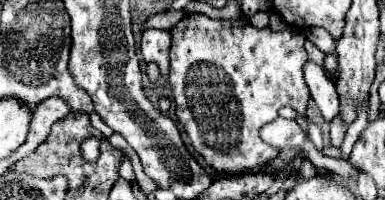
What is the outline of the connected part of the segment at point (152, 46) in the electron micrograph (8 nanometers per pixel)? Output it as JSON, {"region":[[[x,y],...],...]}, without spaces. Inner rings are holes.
{"region":[[[156,28],[144,30],[140,46],[142,58],[146,62],[156,62],[160,66],[162,76],[166,78],[168,78],[168,58],[170,58],[168,50],[170,50],[170,30],[156,30]]]}

